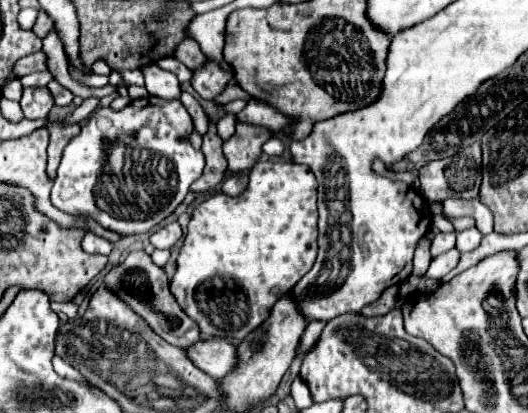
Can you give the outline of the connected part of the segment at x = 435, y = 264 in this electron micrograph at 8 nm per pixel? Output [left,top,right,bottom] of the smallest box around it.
[425,248,459,280]

